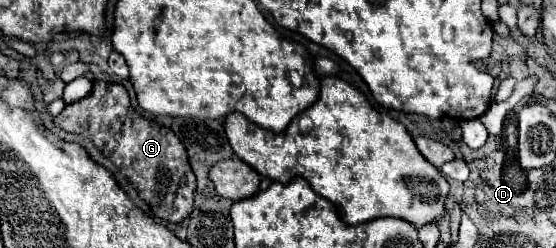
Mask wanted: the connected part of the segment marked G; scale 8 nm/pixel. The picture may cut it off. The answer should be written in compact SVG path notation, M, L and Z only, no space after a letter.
M94 81L92 93L76 103L66 105L64 111L54 117L54 125L92 139L92 143L116 167L120 167L128 183L138 193L146 193L146 203L156 217L170 223L180 223L192 213L196 177L190 169L184 145L168 127L140 117L132 109L128 91L122 85Z

